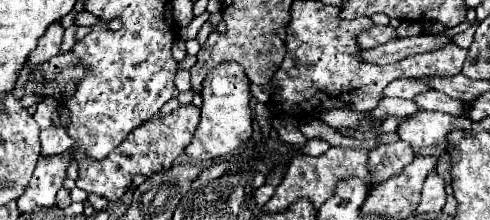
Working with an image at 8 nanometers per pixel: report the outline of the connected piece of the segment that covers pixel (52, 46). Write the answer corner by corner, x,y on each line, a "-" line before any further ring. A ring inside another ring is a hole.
60,22
52,24
52,26
46,30
46,34
40,38
36,50
32,50
32,52
28,54
26,64
30,64
32,68
38,68
40,64
44,64
44,62
48,62
52,56
56,56
58,50
60,50
60,44
62,44
62,34
64,34
64,28
60,26

